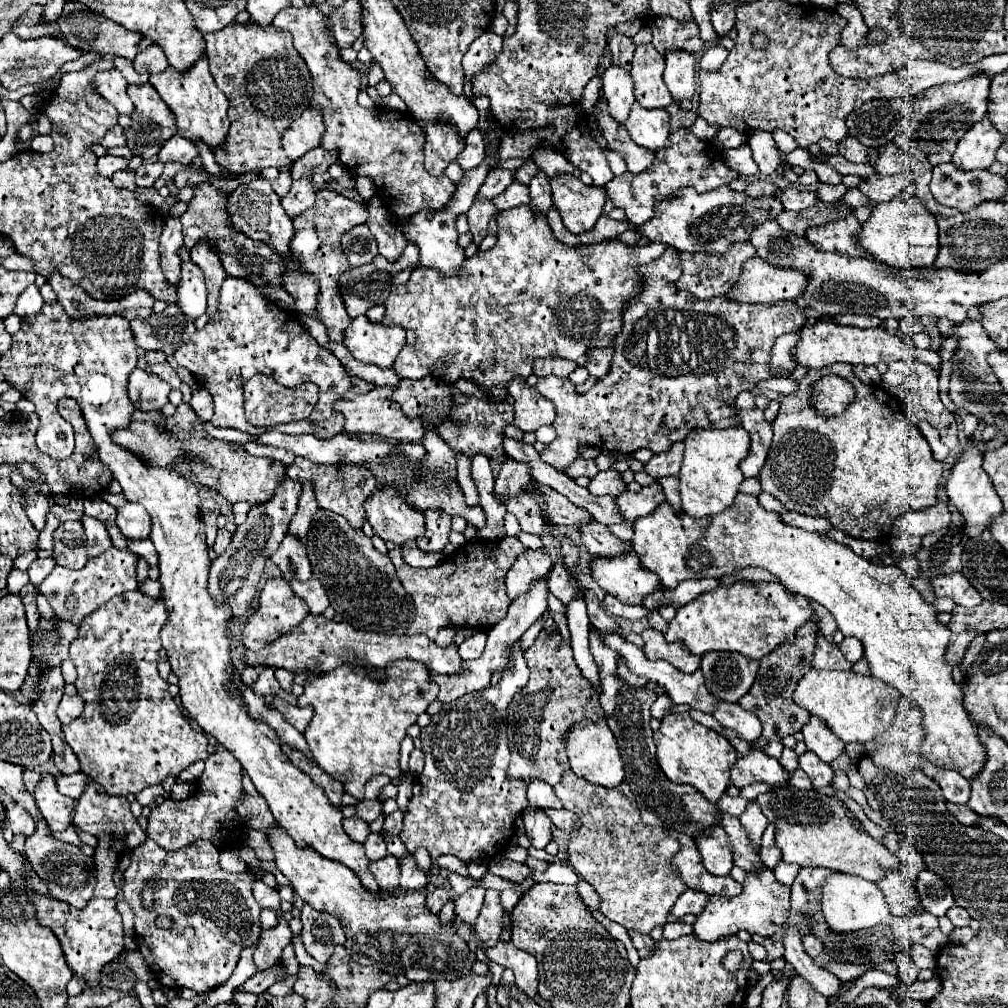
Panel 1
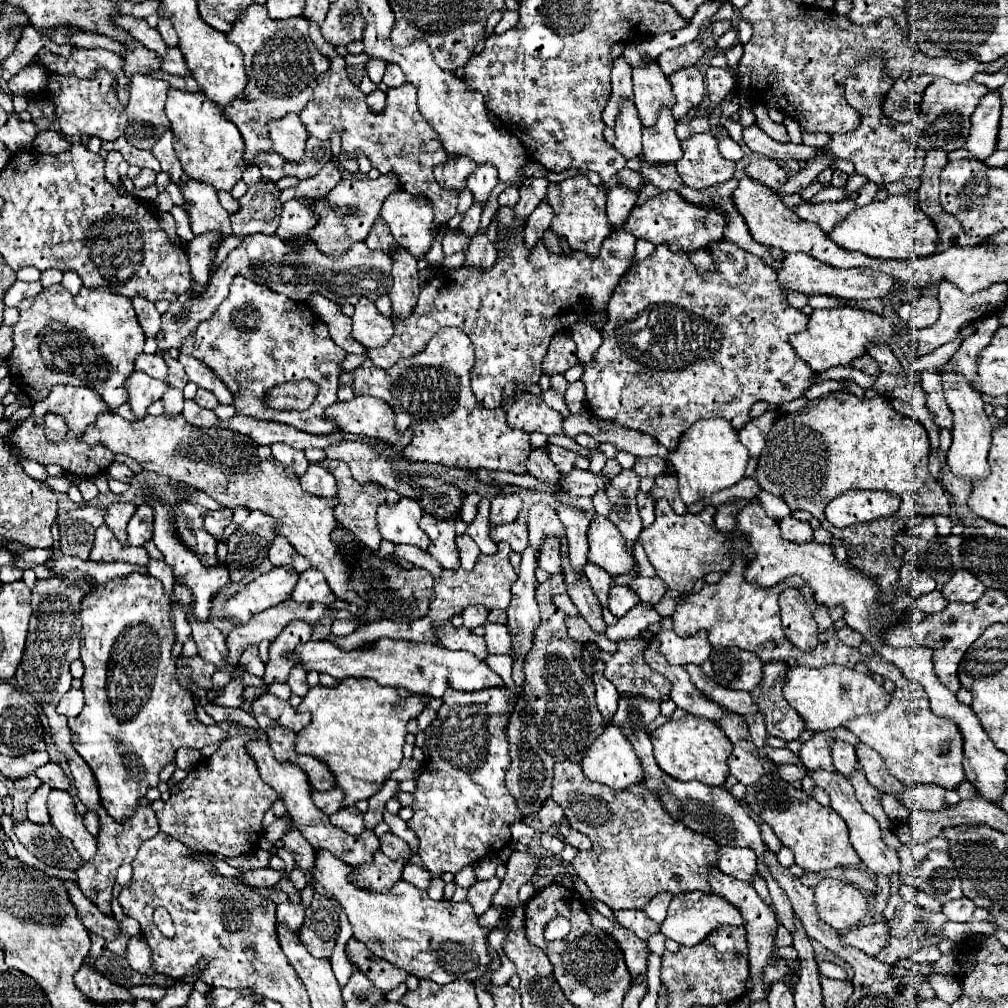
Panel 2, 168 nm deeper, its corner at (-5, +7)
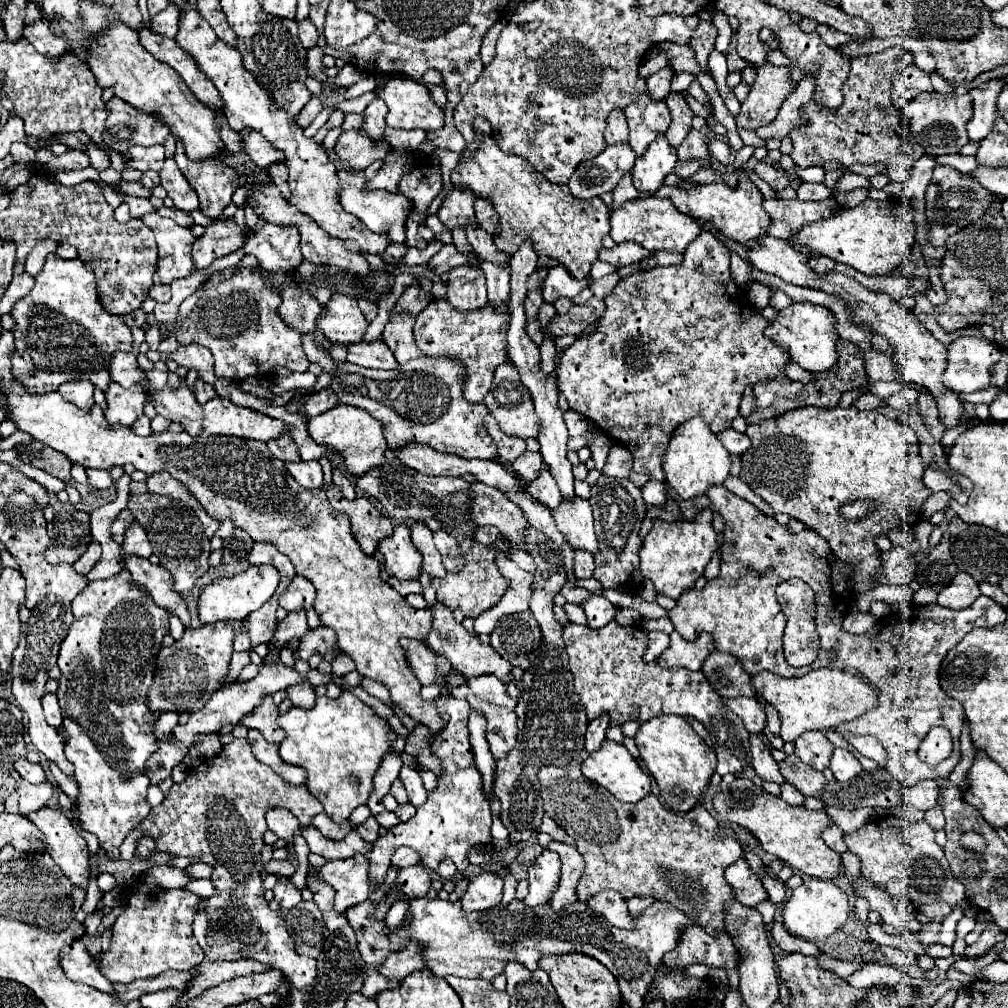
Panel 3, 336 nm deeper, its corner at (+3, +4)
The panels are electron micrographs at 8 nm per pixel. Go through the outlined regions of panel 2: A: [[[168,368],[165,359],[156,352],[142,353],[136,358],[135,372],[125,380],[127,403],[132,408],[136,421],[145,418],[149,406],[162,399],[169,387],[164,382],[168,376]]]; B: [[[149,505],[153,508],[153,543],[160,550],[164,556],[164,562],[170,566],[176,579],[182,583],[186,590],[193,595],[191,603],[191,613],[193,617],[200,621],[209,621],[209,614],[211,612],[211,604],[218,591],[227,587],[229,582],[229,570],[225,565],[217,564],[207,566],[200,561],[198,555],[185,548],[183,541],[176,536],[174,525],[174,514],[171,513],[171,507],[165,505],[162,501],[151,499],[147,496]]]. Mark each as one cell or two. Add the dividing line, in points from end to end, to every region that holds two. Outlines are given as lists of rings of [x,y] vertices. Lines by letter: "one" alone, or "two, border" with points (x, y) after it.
A: two, border (135, 371), (143, 371), (151, 377), (163, 381)
B: one

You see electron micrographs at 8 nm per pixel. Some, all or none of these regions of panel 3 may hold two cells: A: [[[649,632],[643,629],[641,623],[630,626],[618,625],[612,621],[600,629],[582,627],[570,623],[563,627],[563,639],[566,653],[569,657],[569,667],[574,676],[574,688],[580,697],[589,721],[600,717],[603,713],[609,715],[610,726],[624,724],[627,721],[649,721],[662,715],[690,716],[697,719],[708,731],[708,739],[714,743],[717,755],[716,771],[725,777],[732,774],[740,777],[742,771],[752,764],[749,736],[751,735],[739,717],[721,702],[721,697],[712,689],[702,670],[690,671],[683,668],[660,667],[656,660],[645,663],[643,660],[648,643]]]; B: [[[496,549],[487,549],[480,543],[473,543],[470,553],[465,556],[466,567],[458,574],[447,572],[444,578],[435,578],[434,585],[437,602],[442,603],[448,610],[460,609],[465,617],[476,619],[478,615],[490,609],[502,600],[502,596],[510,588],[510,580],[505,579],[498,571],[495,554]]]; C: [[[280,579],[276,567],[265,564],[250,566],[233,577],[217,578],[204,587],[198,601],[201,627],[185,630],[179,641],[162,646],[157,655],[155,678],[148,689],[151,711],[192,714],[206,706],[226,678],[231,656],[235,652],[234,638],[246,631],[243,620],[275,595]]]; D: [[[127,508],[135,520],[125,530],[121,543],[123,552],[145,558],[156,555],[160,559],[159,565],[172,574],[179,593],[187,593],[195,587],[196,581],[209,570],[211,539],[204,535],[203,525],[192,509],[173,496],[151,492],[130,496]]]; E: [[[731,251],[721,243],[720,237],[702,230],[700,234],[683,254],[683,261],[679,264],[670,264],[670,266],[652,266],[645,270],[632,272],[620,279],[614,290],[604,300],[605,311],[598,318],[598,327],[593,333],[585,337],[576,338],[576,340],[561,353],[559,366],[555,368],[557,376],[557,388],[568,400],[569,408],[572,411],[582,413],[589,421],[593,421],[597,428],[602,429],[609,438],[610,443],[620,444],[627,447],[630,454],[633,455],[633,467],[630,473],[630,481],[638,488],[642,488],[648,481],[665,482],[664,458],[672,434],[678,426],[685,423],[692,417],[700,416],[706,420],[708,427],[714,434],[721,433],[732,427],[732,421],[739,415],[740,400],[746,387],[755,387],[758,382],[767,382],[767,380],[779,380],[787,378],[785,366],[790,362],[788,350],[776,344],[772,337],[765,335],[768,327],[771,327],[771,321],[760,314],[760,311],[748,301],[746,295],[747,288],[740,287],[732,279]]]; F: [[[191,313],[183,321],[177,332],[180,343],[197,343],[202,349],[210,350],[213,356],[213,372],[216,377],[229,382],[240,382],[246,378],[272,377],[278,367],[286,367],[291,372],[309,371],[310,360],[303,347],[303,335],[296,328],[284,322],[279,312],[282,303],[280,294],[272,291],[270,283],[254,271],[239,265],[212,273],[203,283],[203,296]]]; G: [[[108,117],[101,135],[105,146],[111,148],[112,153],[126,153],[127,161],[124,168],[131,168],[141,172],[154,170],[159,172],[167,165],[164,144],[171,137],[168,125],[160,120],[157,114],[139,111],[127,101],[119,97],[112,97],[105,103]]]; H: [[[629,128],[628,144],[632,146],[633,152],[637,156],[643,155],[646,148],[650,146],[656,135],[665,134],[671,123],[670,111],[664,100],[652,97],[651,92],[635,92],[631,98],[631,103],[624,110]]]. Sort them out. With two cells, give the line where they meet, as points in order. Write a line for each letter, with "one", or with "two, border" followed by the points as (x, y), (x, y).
A: one
B: one
C: two, border (242, 620), (232, 618), (202, 624)
D: two, border (135, 520), (144, 528), (153, 553)
E: one
F: one
G: two, border (162, 144), (136, 144), (125, 152)
H: one

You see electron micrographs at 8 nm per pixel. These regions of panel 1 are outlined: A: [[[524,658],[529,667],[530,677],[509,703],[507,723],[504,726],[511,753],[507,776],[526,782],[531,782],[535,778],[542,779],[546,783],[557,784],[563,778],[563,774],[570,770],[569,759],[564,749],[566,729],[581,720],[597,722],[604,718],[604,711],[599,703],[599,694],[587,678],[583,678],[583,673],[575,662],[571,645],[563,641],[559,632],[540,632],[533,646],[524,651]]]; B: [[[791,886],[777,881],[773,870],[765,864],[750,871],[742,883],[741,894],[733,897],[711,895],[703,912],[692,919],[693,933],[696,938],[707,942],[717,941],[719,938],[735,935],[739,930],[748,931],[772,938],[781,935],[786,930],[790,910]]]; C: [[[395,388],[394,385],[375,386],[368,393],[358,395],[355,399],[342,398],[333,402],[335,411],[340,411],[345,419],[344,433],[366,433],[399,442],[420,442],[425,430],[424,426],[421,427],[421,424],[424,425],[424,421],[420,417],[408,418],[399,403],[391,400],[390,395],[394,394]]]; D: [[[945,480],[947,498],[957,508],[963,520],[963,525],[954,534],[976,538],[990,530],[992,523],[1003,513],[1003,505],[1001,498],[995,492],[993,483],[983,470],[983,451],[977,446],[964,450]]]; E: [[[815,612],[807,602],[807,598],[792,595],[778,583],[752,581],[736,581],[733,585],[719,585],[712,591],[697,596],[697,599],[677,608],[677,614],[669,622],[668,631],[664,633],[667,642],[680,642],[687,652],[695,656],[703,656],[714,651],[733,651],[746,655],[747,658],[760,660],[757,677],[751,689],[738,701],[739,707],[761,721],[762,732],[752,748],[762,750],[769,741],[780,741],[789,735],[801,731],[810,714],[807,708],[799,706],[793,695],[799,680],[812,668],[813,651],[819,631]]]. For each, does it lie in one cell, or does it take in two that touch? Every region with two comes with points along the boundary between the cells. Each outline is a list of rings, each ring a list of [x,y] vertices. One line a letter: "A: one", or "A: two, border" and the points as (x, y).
A: one
B: one
C: one
D: one
E: two, border (814, 618), (811, 617), (806, 620), (790, 639), (782, 641), (760, 660)

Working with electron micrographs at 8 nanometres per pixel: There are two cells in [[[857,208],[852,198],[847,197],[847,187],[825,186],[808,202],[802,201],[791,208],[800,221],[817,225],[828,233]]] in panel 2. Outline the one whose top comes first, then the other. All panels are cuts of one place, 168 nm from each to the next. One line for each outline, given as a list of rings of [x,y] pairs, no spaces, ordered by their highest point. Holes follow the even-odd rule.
[[[833,185],[825,186],[818,194],[810,199],[809,202],[820,203],[833,203],[841,202],[847,197],[847,187],[836,187]]]
[[[846,197],[841,202],[833,203],[816,204],[802,201],[801,204],[794,206],[791,210],[800,221],[814,223],[824,233],[828,233],[856,208],[857,204],[854,203],[854,200]]]

